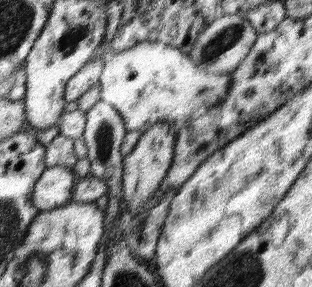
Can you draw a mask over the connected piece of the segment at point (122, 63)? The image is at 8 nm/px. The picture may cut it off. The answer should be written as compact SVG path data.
M143 42L125 51L112 52L104 59L99 95L121 115L127 131L147 131L152 125L166 121L177 133L194 113L223 100L230 80L227 73L215 75L197 67L189 55L174 46Z

